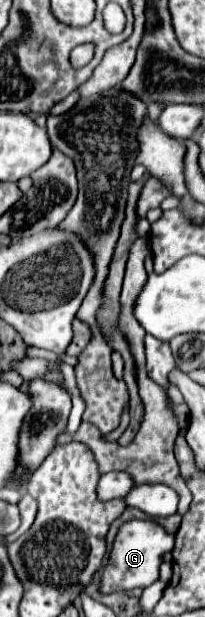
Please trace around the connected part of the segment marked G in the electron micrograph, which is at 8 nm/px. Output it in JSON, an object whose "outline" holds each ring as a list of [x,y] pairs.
{"outline":[[[128,520],[120,526],[112,550],[108,554],[108,564],[102,570],[100,588],[98,592],[102,596],[114,594],[114,592],[128,592],[134,588],[146,588],[158,580],[158,568],[162,564],[162,556],[166,552],[172,552],[174,548],[174,534],[168,534],[164,526],[154,524],[152,520]]]}

